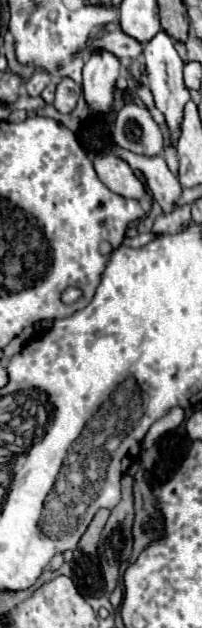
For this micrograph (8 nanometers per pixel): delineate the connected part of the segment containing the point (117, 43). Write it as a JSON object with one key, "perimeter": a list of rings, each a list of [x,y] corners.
{"perimeter":[[[112,31],[112,33],[106,33],[98,39],[94,39],[92,45],[86,47],[86,53],[90,55],[90,53],[94,53],[94,49],[106,49],[108,53],[114,53],[118,59],[124,59],[124,57],[134,59],[142,53],[142,45],[122,31]]]}

